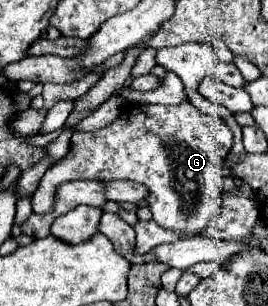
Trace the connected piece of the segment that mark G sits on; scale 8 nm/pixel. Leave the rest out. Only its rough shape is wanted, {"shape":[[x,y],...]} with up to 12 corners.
{"shape":[[128,103],[76,131],[42,177],[34,213],[72,179],[132,179],[166,229],[220,211],[226,121]]}

